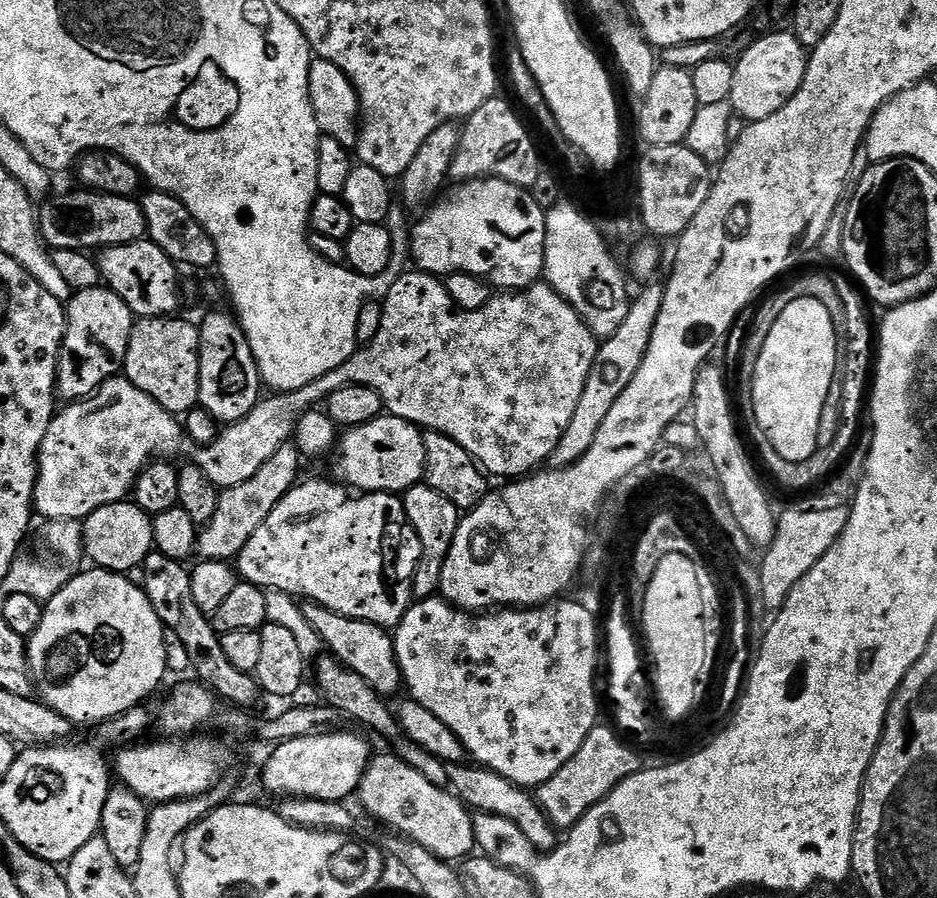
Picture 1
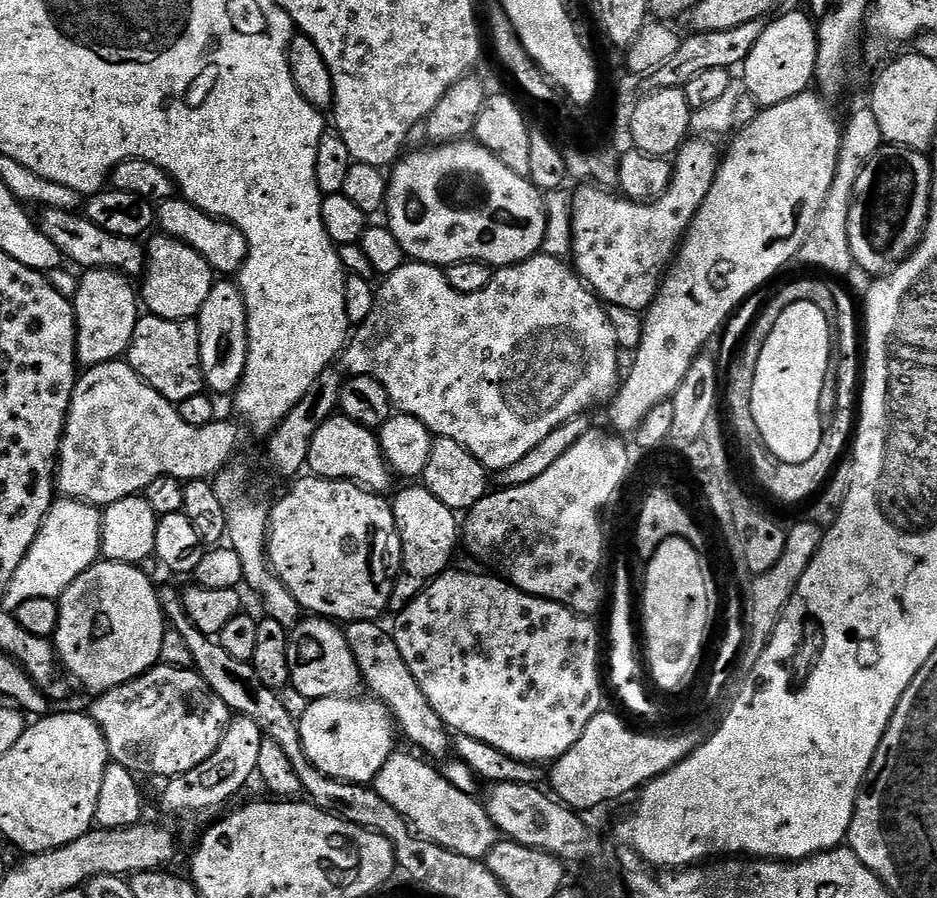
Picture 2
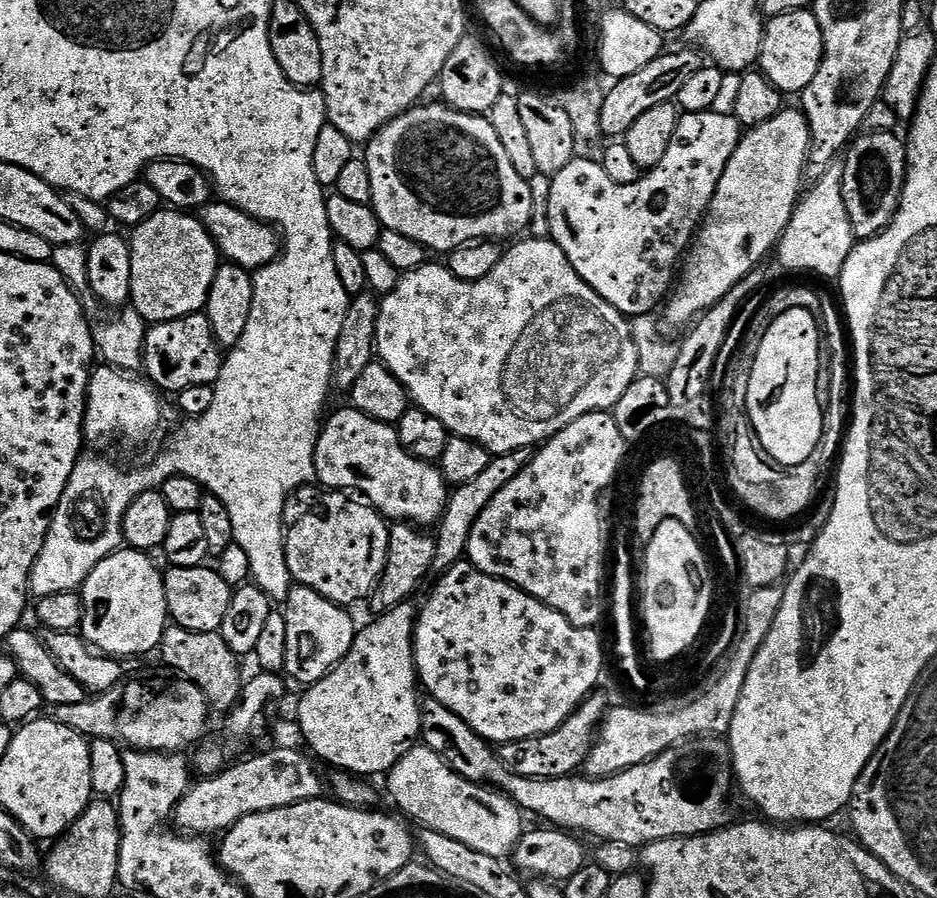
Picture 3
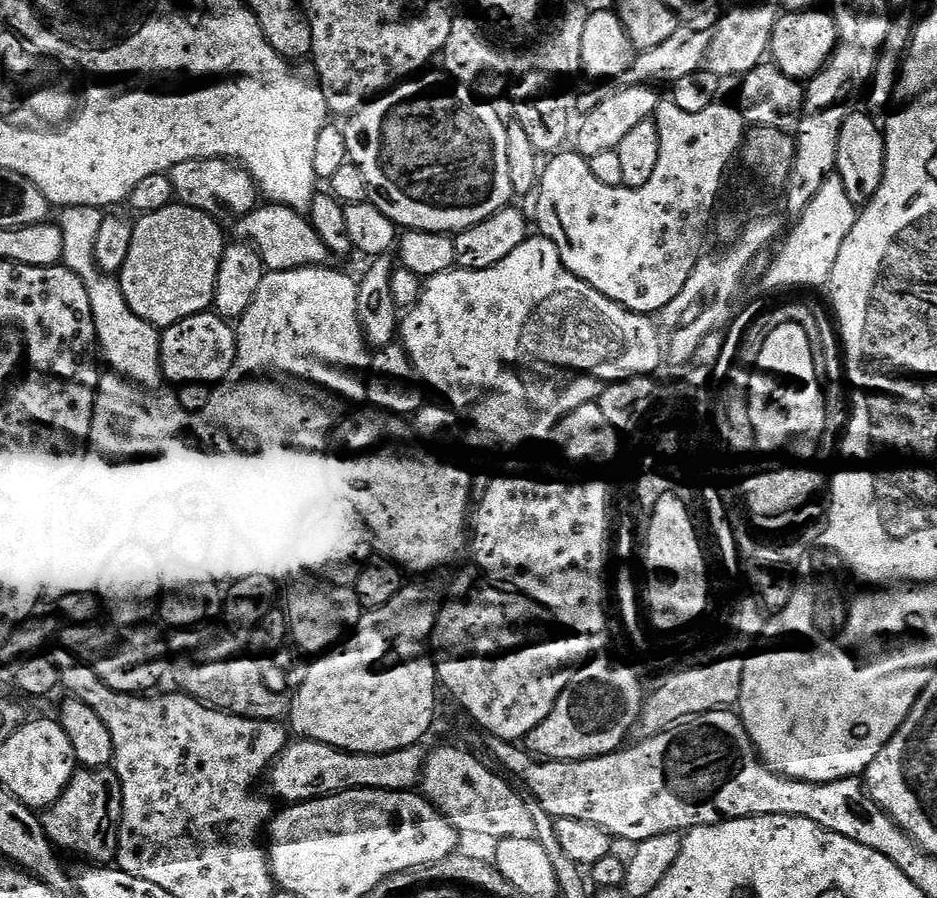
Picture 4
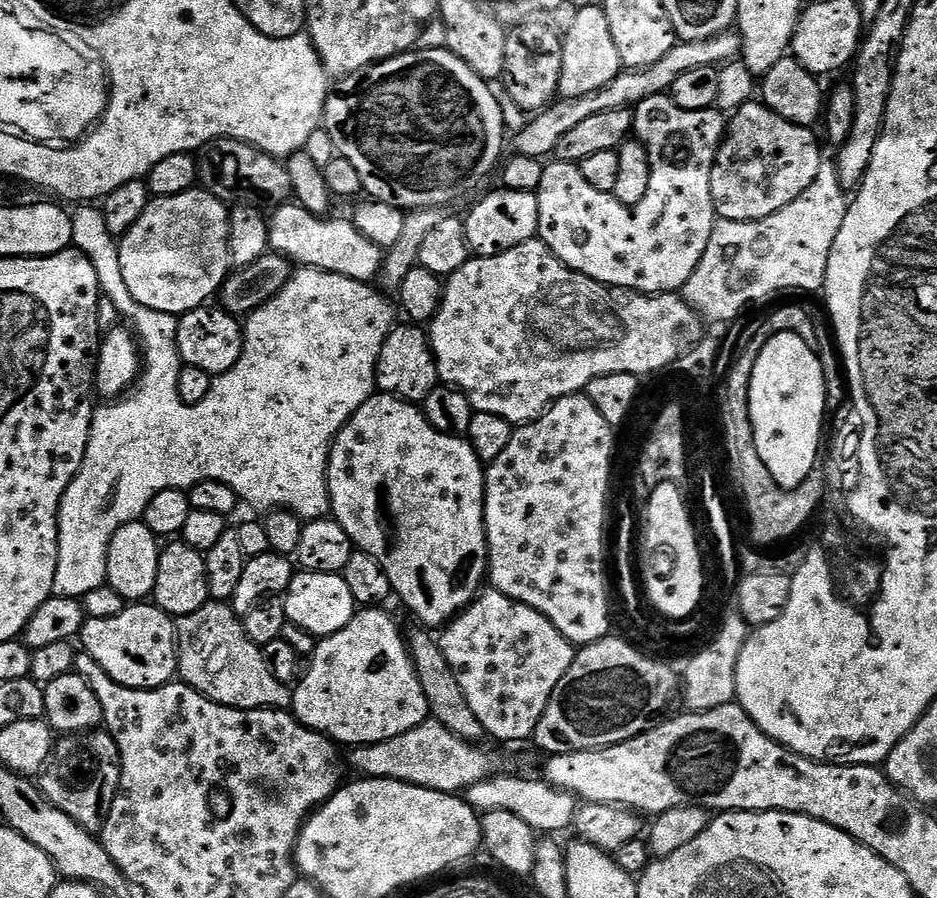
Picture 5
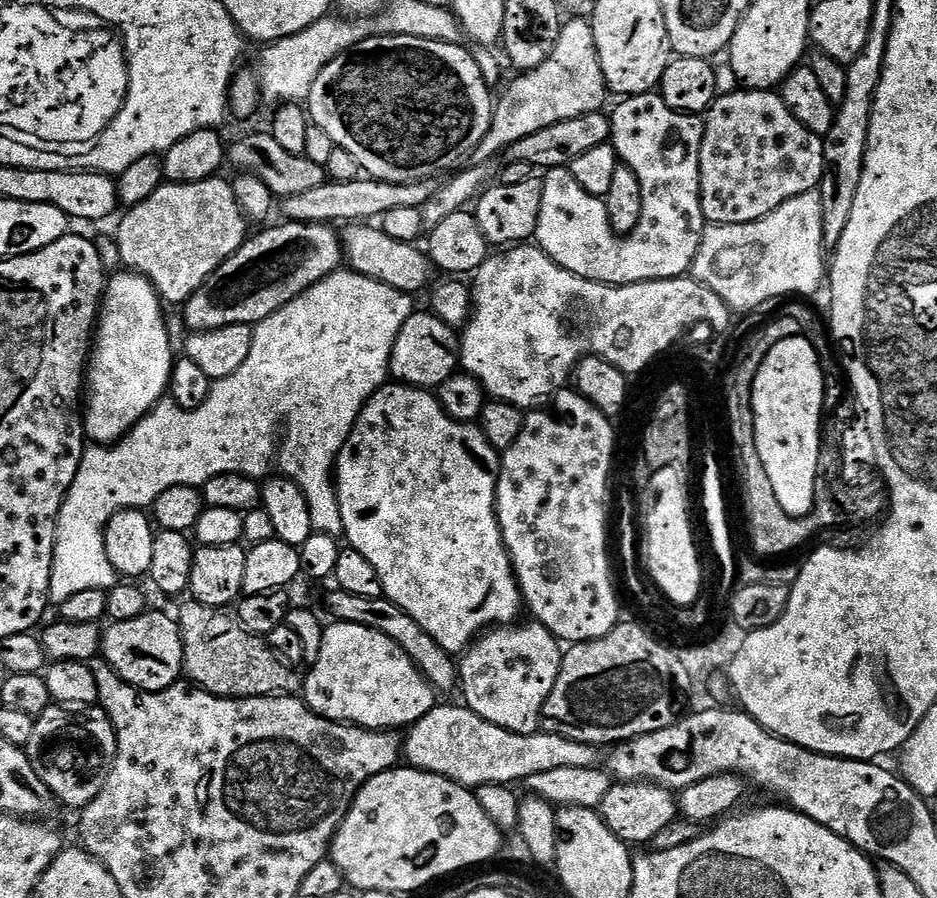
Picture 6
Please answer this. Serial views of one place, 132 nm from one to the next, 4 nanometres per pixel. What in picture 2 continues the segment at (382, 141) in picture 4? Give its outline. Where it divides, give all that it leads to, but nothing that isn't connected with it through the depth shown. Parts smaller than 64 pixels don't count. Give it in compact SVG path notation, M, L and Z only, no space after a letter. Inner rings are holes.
M472 138L456 140L453 144L437 144L427 147L420 148L417 152L410 153L411 151L409 151L407 154L401 155L388 176L388 198L386 201L388 220L386 220L386 227L392 231L394 238L398 238L405 257L421 264L434 264L437 266L477 260L483 264L488 264L495 270L508 268L511 264L520 264L523 260L528 260L531 256L537 255L543 249L544 239L546 238L546 218L548 215L544 209L544 196L540 189L534 187L528 177L514 174L514 170L510 170L510 166L506 166L506 162L499 160L495 154L483 148L481 144L477 144L475 139Z

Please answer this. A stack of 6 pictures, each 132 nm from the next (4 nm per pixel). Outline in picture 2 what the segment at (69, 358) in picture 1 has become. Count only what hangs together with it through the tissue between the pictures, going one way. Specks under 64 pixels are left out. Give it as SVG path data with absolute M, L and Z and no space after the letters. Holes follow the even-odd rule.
M89 268L83 275L79 277L79 284L74 297L76 359L85 369L90 369L111 360L119 360L127 353L130 342L134 338L134 326L142 315L142 308L138 303L137 289L136 292L132 289L133 281L123 272L116 272L113 268Z

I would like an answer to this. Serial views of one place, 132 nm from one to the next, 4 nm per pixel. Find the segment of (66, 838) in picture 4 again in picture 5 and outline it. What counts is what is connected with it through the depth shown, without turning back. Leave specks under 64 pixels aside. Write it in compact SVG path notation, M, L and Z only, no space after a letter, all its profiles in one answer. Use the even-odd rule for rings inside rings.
M93 730L57 739L54 759L39 777L38 784L45 798L58 806L62 814L74 818L86 831L99 833L120 789L120 755L114 738L107 730Z

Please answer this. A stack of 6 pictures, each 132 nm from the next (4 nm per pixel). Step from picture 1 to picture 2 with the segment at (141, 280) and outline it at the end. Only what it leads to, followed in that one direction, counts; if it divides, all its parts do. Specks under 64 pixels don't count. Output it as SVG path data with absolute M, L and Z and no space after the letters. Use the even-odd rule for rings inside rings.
M55 206L41 207L38 223L42 234L58 246L58 250L69 261L81 264L81 269L113 268L116 272L123 272L129 278L140 278L146 267L146 248L139 239L122 238L118 234L110 234L102 230L102 226L94 226L87 215L77 214L75 211L58 209Z

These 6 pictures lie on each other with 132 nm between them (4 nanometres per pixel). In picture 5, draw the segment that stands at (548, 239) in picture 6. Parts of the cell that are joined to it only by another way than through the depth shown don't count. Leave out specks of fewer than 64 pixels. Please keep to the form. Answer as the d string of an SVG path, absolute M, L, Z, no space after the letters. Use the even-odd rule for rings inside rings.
M668 94L646 98L646 102L635 106L632 114L633 135L646 149L652 163L646 198L631 206L623 204L611 192L594 190L594 186L582 178L579 164L568 164L565 160L545 163L540 191L536 193L539 239L567 268L610 288L626 288L629 293L646 296L679 293L690 274L694 274L698 262L702 262L706 242L710 242L710 234L718 219L710 198L710 174L725 127L725 117L715 108L682 110Z

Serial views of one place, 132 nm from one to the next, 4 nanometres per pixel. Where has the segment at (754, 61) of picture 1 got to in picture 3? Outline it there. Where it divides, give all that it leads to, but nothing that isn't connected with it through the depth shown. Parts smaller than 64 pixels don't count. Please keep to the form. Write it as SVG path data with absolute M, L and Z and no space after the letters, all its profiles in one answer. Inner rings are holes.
M811 10L774 16L764 26L758 70L780 92L803 94L814 74L818 74L823 53L822 26L818 26L818 18Z

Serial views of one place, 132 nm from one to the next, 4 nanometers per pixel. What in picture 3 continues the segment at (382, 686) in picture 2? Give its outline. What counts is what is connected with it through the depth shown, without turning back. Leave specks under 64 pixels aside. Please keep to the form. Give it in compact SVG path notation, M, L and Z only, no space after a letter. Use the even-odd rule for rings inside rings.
M428 698L421 703L420 734L423 747L434 750L434 754L442 757L458 775L466 778L471 784L491 786L507 796L525 813L533 812L544 819L541 821L573 834L589 832L600 840L609 840L612 844L625 844L628 848L639 850L656 840L702 836L726 828L734 820L732 804L728 801L732 796L732 788L734 792L732 747L727 739L718 736L693 738L676 745L675 748L667 748L661 756L634 768L622 770L613 776L589 778L584 774L573 774L557 780L539 780L514 774L500 760L497 749L489 741L483 740L466 722L462 722L462 718L458 718L458 714L454 714L454 710L442 706L437 700Z

